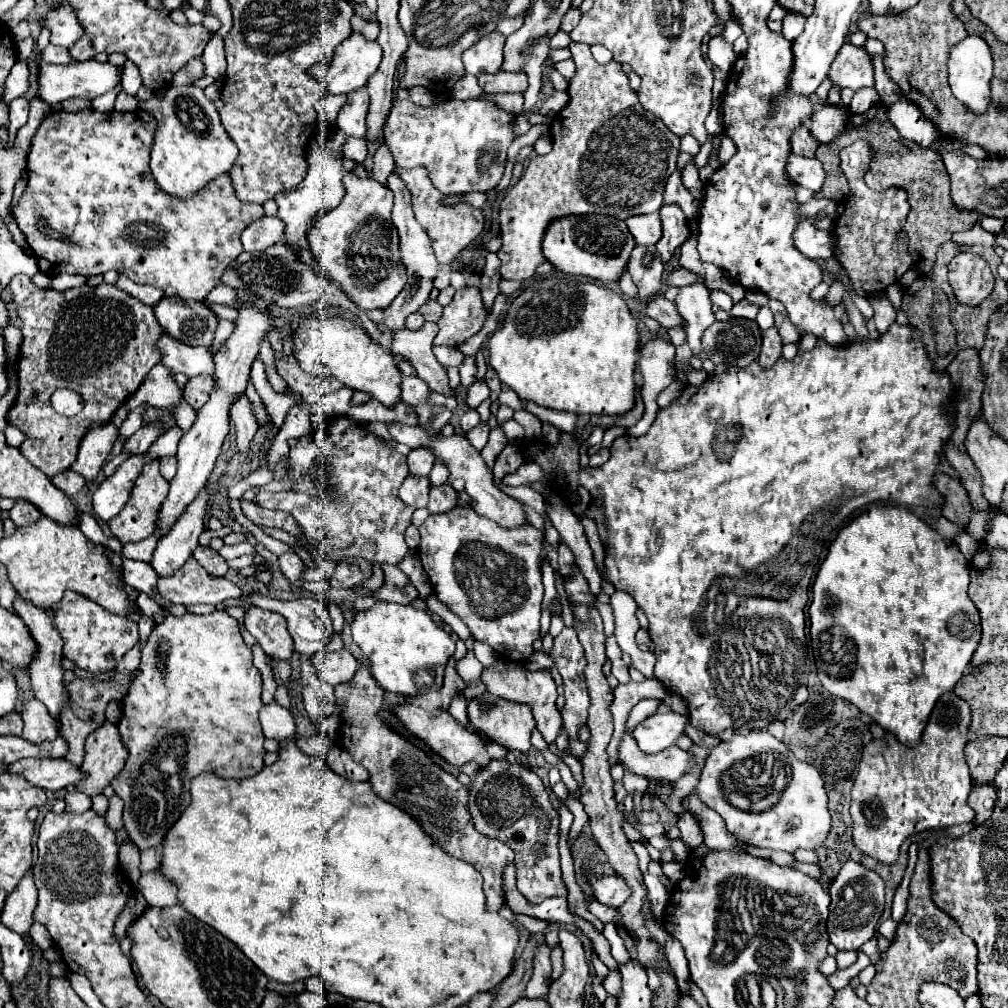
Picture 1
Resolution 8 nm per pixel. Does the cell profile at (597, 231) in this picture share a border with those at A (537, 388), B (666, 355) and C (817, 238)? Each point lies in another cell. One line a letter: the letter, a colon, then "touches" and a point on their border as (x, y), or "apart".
A: touches (584, 279)
B: apart
C: apart

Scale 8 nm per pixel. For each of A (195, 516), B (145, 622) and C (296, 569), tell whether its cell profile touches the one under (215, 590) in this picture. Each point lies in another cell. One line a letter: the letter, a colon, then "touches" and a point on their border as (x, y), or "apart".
A: touches (177, 569)
B: apart
C: apart

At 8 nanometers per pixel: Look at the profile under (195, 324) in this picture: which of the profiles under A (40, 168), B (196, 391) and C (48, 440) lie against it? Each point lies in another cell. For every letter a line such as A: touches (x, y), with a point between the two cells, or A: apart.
A: touches (184, 298)
B: apart
C: touches (157, 319)

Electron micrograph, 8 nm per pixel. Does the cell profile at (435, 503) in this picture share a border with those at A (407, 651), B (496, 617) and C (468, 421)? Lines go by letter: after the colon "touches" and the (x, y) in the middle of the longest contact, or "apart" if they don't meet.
A: apart
B: touches (444, 511)
C: apart

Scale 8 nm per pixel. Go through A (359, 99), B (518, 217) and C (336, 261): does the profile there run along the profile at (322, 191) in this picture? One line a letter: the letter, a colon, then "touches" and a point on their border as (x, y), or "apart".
A: touches (341, 130)
B: apart
C: touches (329, 209)

